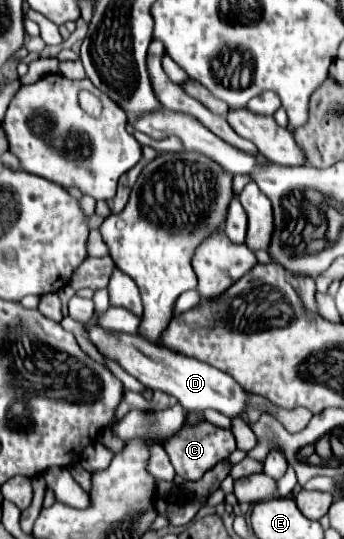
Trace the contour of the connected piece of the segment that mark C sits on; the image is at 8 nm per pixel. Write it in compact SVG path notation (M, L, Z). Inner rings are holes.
M203 421L197 427L183 425L181 433L177 437L173 437L171 441L167 441L163 447L167 449L177 475L181 475L187 481L199 481L205 475L205 471L213 469L219 461L227 459L237 449L233 433L227 431L227 429L211 425L209 421Z

